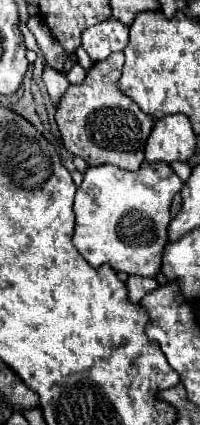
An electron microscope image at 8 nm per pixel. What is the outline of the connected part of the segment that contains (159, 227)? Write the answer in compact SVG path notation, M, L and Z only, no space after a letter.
M143 162L137 172L121 170L111 164L87 168L73 206L73 246L91 266L109 264L117 272L155 278L161 272L163 248L169 236L169 208L181 186L183 182L169 164Z

